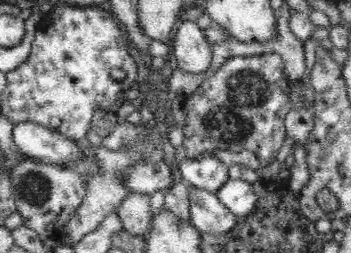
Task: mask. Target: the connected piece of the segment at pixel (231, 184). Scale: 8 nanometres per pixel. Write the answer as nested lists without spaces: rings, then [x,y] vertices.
[[[242,179],[228,180],[216,195],[234,216],[243,218],[255,210],[257,196],[254,187]]]

